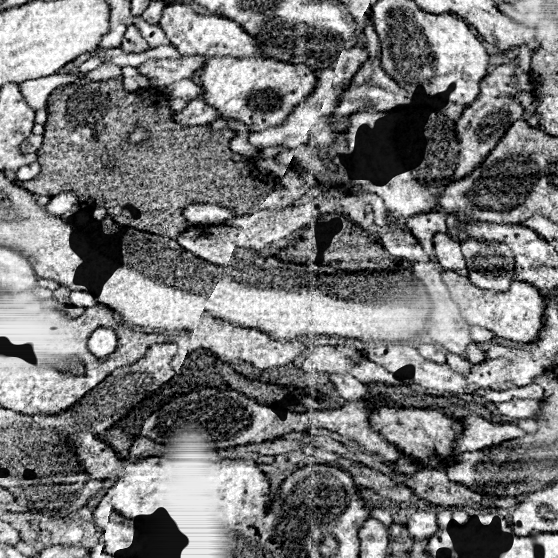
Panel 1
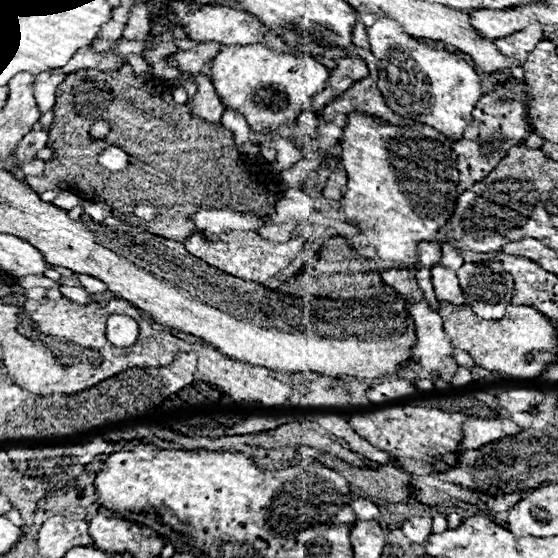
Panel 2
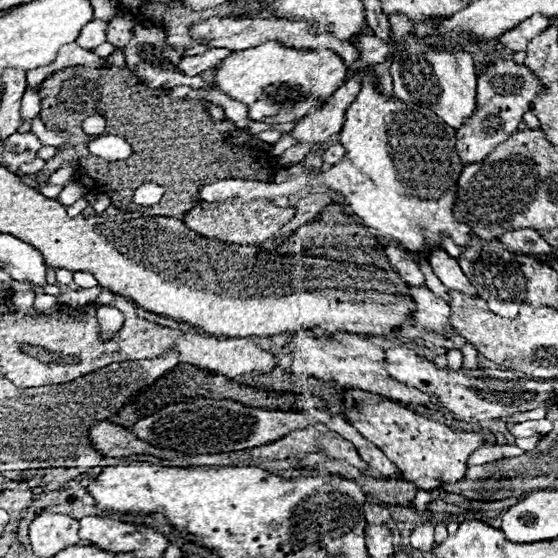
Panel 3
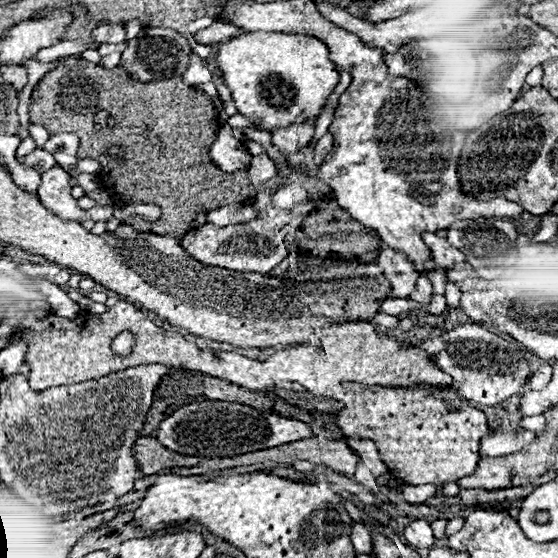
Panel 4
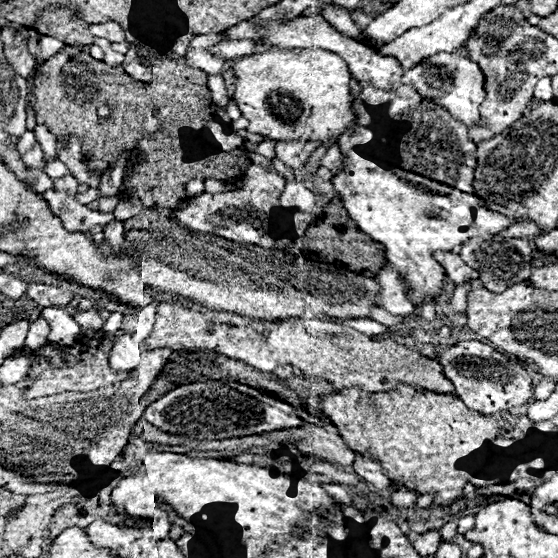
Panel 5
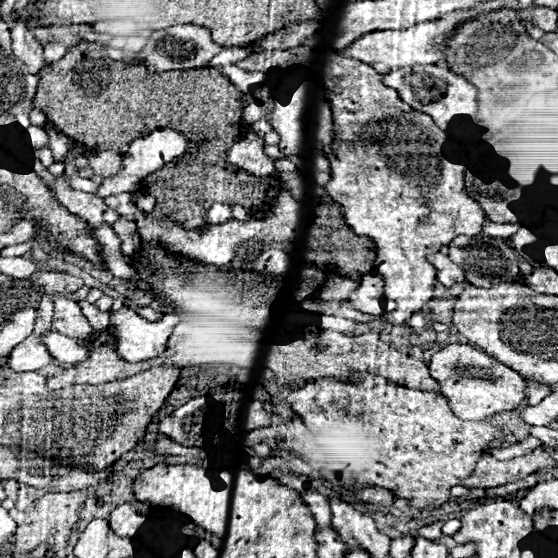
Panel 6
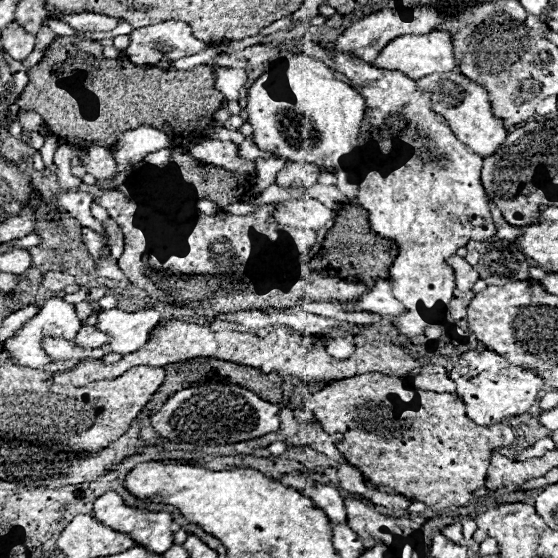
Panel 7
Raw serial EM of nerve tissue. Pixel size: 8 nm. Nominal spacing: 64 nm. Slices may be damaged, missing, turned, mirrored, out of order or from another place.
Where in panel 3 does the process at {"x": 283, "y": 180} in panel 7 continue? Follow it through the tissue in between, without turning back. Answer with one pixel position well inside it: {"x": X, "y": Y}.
{"x": 321, "y": 125}

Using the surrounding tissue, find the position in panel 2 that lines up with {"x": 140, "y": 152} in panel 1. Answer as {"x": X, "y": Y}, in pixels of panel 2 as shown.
{"x": 142, "y": 150}

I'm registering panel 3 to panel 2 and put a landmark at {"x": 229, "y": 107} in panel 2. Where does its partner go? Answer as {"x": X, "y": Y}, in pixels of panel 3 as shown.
{"x": 229, "y": 102}

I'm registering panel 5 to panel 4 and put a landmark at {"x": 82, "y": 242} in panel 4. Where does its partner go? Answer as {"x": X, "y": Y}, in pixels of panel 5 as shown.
{"x": 85, "y": 251}

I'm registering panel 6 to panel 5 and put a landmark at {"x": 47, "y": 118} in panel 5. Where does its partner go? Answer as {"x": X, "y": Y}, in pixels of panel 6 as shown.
{"x": 55, "y": 112}

